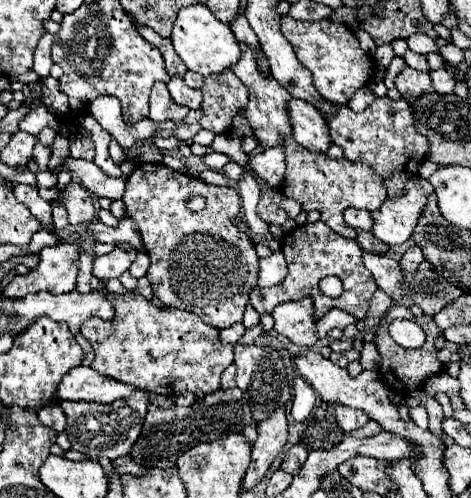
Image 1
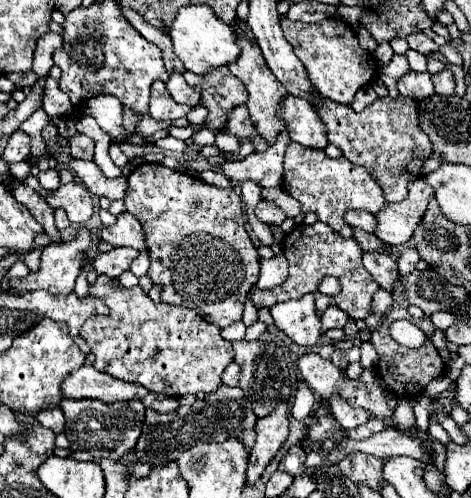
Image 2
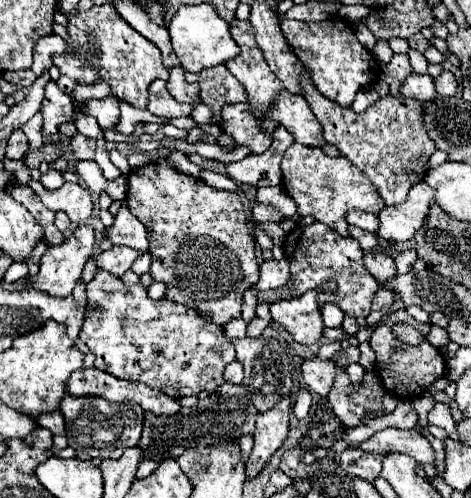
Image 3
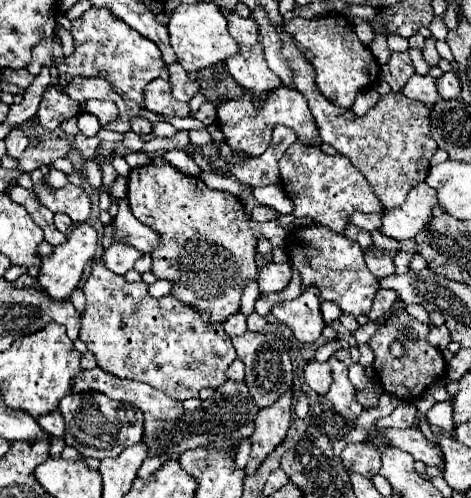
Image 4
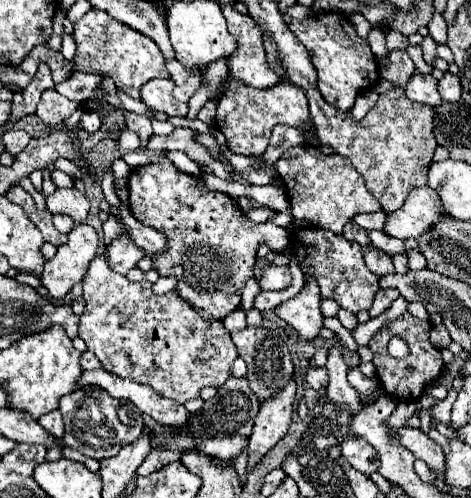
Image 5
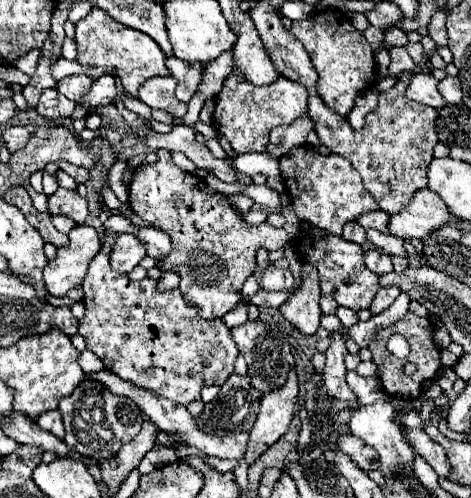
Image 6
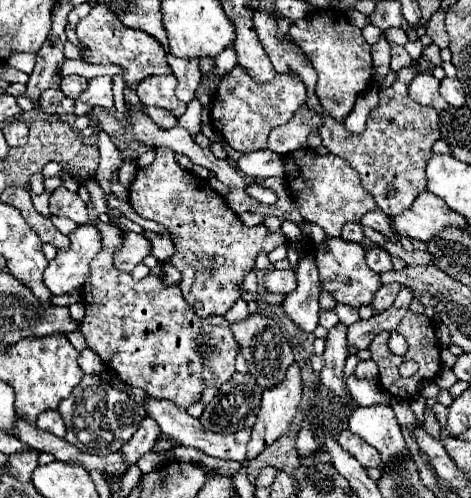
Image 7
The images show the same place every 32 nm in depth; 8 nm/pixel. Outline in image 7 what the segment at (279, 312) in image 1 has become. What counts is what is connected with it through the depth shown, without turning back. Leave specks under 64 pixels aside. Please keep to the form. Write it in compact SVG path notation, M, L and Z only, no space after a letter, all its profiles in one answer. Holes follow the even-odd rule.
M298 246L298 266L296 266L298 288L286 296L284 310L286 314L304 330L314 332L318 326L318 296L320 296L320 280L316 260L306 246Z

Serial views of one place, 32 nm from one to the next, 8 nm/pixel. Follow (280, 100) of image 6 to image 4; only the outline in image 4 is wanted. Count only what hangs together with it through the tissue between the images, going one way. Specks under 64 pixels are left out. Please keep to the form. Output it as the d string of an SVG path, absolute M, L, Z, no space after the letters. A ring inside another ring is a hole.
M286 84L274 88L272 92L266 94L266 98L258 98L258 100L254 100L254 94L244 88L244 96L240 96L240 100L226 100L224 104L220 104L216 124L224 132L226 144L232 148L232 152L244 152L246 156L260 156L270 144L272 128L278 124L292 128L304 144L312 144L312 146L320 144L318 128L304 100L304 94L298 92L296 88L288 88Z

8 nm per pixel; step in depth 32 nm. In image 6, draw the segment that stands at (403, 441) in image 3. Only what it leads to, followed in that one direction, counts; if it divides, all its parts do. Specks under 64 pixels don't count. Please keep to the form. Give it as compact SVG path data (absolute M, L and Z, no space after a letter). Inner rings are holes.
M422 428L406 430L404 434L406 434L406 442L414 448L414 452L418 452L434 468L434 472L440 478L450 480L452 468L450 468L450 462L448 462L448 456L446 456L444 448L438 442L434 442Z

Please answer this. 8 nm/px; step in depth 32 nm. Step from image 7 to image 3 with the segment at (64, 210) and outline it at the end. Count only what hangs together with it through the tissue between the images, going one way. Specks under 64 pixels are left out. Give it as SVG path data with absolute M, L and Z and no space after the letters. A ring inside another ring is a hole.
M30 180L30 188L40 196L42 204L52 212L66 212L74 224L86 224L92 214L92 198L80 184L66 182L58 190L46 190L40 182Z

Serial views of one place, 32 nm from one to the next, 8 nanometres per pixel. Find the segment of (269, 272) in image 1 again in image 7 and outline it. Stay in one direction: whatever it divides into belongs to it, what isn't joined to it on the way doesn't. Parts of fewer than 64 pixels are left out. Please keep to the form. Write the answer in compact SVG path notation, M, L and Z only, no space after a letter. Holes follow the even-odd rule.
M272 270L270 274L264 276L264 286L268 292L278 292L278 294L290 294L296 290L296 276L292 270Z

